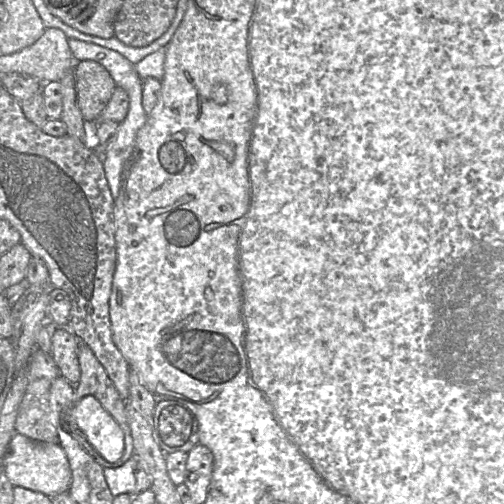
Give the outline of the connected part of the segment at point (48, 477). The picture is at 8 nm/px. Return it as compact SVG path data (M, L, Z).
M15 432L3 460L3 472L13 485L41 492L50 498L68 492L72 474L66 454L59 444L34 441Z

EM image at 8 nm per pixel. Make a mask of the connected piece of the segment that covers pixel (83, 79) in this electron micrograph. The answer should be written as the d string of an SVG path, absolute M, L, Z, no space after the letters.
M76 62L75 82L77 103L85 121L96 121L109 103L116 88L110 73L98 62Z

